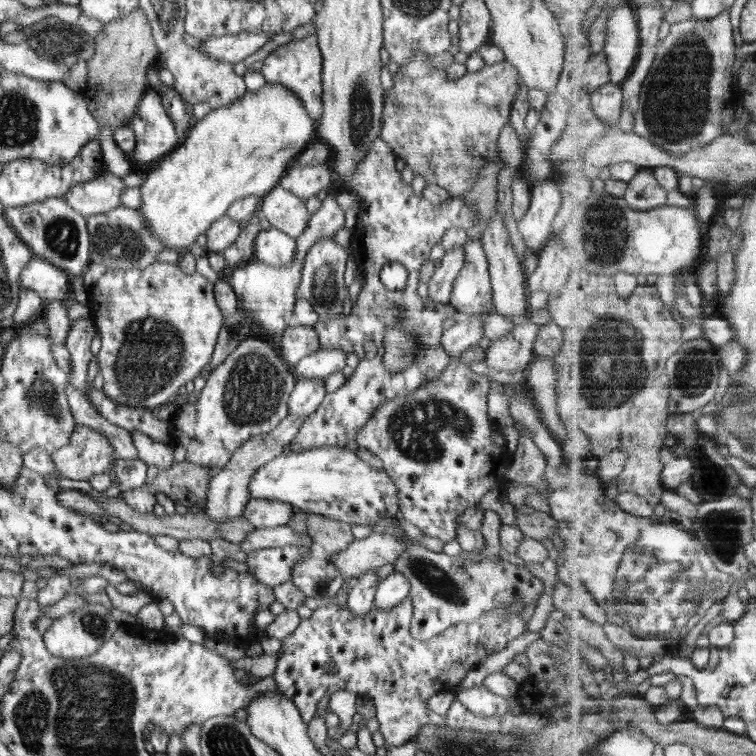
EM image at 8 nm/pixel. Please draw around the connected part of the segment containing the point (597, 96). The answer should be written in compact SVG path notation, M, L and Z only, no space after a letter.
M612 81L590 93L590 98L591 105L598 116L612 127L619 125L622 112L624 112L624 104L627 103L622 85Z

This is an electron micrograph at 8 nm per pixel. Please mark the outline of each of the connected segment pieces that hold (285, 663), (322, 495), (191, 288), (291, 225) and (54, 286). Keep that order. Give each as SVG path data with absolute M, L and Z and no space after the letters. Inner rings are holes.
M409 597L388 611L373 607L364 617L356 617L348 606L338 606L334 602L326 608L314 610L310 618L301 620L299 627L281 640L272 680L284 697L294 701L306 724L313 719L316 705L326 694L348 690L360 697L372 696L376 702L379 731L386 739L386 748L402 746L413 740L425 724L446 724L445 717L427 707L427 700L432 695L453 691L465 680L468 672L485 661L490 654L500 652L510 641L525 634L527 624L522 622L520 612L518 608L496 608L472 624L454 624L429 641L419 641L410 632L413 605Z
M318 447L302 452L286 451L259 466L248 486L254 498L287 502L307 514L321 514L348 524L376 525L399 512L399 498L393 480L383 471L362 461L345 447Z
M154 261L145 269L108 270L105 274L100 276L96 284L91 286L88 291L89 306L91 306L90 317L95 323L95 328L97 329L97 333L100 334L100 340L102 341L102 347L98 354L100 375L103 376L104 379L102 389L110 400L115 400L128 407L157 410L170 402L174 402L178 392L184 391L185 384L190 382L190 380L193 381L194 378L202 374L203 368L209 364L225 319L220 312L220 308L218 308L215 294L213 293L213 283L208 281L203 275L200 275L200 273L186 274L178 264Z
M280 184L263 197L259 211L272 227L295 239L307 227L311 217L305 202L282 188Z
M43 258L30 259L21 270L19 283L22 288L31 288L44 300L64 300L74 290L68 281L68 273Z

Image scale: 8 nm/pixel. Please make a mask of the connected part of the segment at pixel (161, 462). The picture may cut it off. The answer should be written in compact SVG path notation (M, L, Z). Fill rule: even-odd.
M141 430L130 432L140 459L148 466L156 466L160 471L167 469L173 463L173 446L171 443L161 443L151 439Z

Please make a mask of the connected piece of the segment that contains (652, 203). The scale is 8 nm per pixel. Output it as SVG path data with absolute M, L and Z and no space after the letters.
M644 168L637 174L637 177L634 180L630 180L628 184L630 184L630 188L628 188L626 200L630 202L634 210L640 210L640 212L642 212L659 209L660 206L666 206L670 192L662 186L655 168Z

